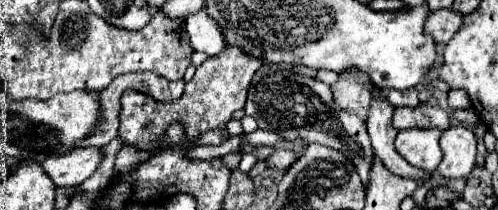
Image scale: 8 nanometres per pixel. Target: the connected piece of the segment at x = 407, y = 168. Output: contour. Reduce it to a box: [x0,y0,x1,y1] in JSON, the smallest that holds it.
[366,97,432,183]

